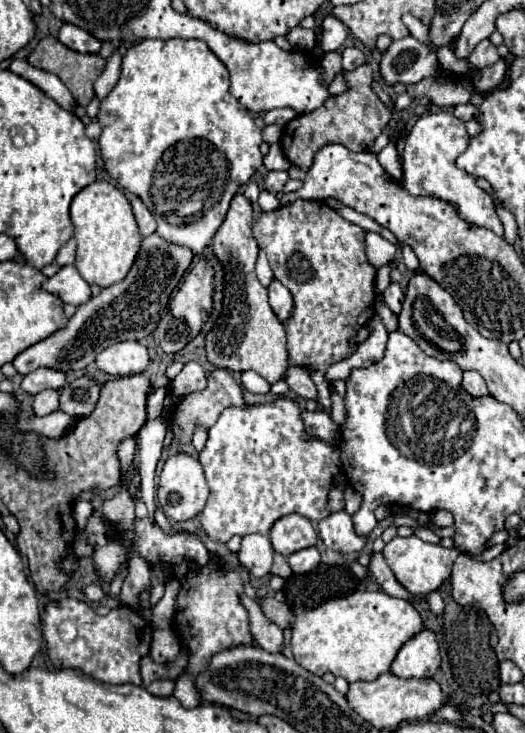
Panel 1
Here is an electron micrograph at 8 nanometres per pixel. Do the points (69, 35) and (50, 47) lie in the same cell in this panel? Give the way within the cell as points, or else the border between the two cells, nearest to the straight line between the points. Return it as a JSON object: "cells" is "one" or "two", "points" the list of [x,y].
{"cells":"two","points":[[57,37],[59,39],[59,42],[62,42],[67,48],[71,48],[71,50],[74,50],[75,52],[82,52],[83,54],[99,53]]}

